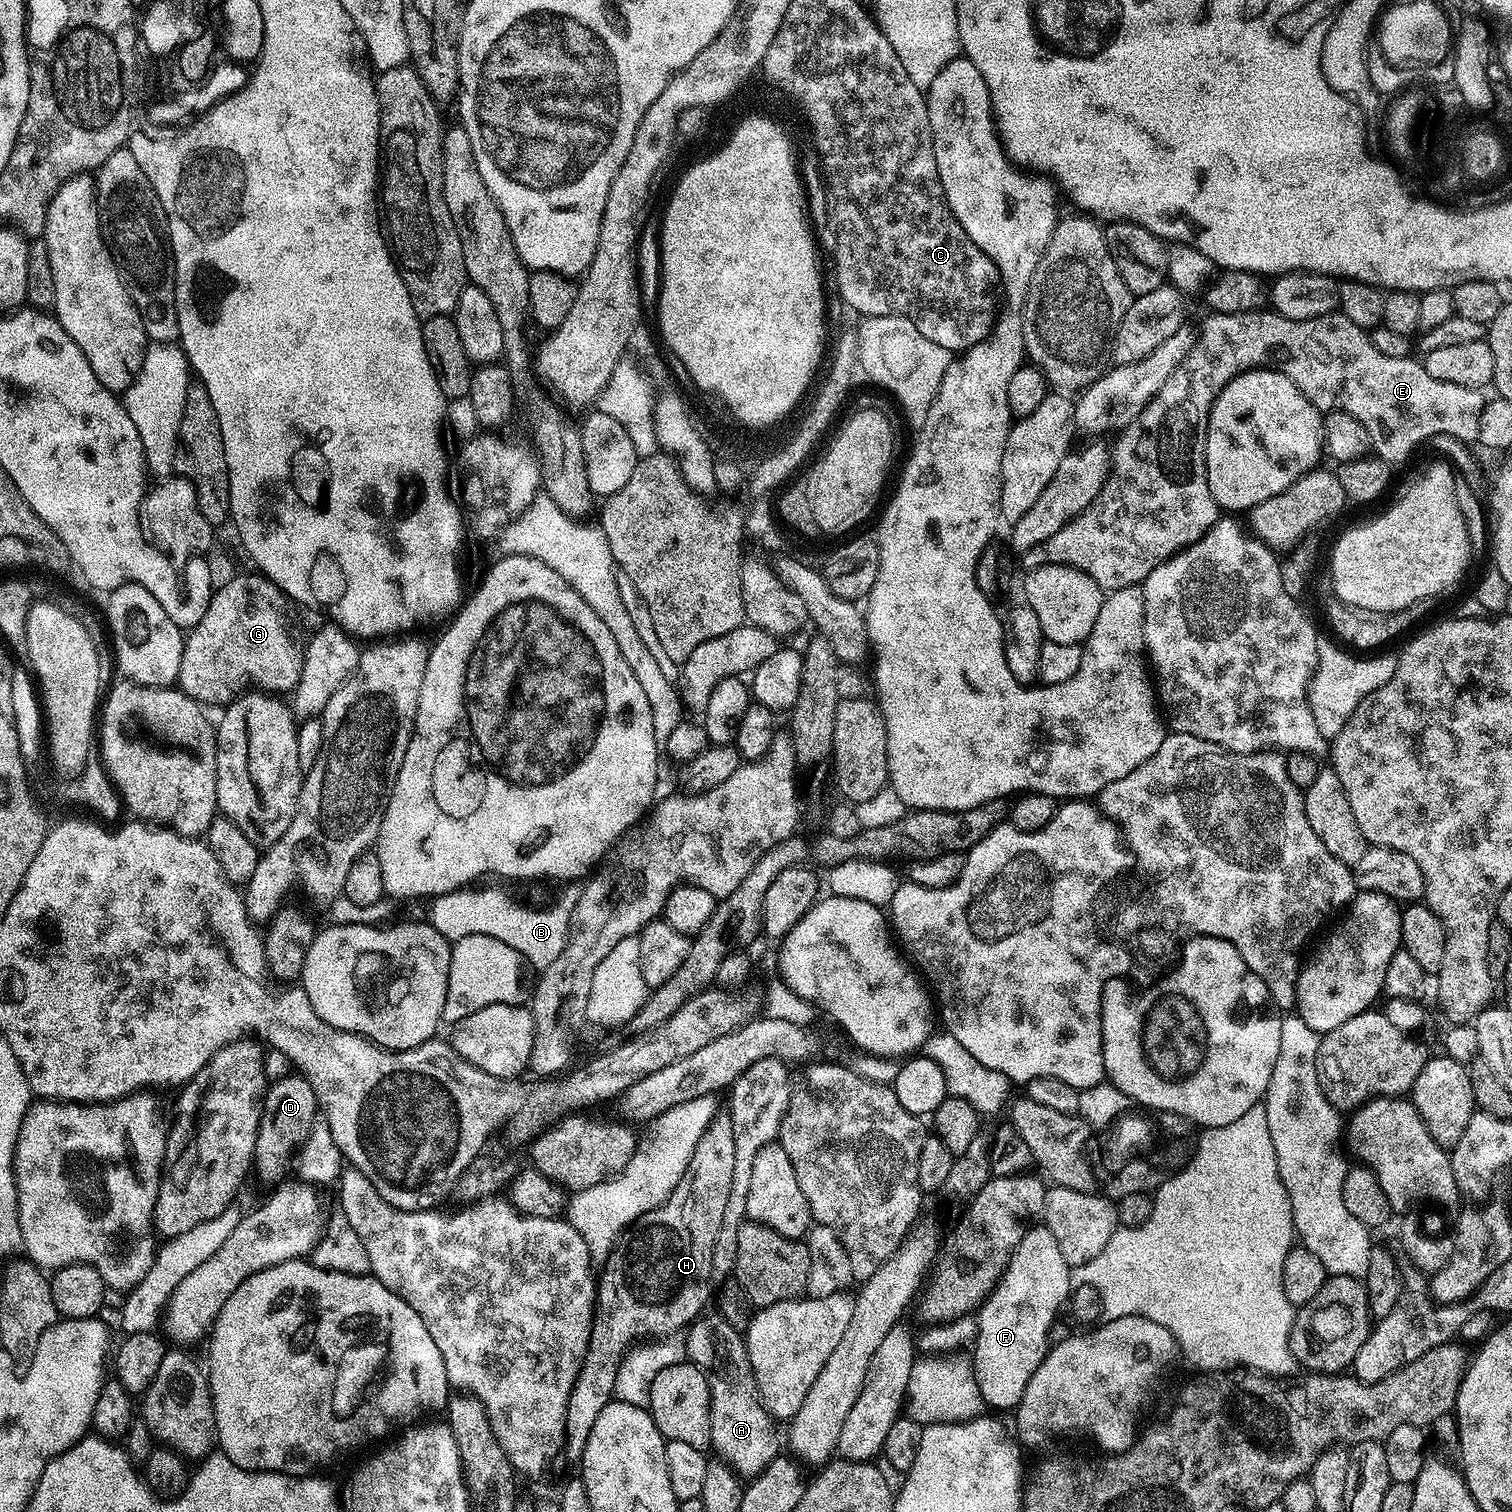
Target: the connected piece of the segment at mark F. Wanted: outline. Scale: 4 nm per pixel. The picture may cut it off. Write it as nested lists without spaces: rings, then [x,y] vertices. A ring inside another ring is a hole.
[[[1043,1226],[1029,1227],[996,1288],[984,1299],[975,1317],[976,1349],[970,1355],[970,1363],[978,1390],[989,1409],[1012,1410],[1020,1403],[1026,1382],[1030,1382],[1034,1370],[1038,1370],[1048,1353],[1048,1331],[1060,1308],[1062,1312],[1067,1305],[1073,1287],[1070,1266],[1062,1258],[1054,1234]]]

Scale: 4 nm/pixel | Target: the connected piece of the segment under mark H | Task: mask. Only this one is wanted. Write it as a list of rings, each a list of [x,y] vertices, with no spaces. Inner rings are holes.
[[[717,1111],[706,1126],[702,1138],[698,1138],[694,1154],[690,1158],[690,1166],[686,1166],[686,1174],[682,1174],[678,1186],[674,1186],[672,1193],[658,1207],[642,1214],[633,1224],[628,1225],[603,1261],[604,1269],[598,1272],[596,1309],[592,1318],[592,1332],[588,1335],[588,1349],[568,1399],[566,1436],[576,1446],[584,1445],[594,1418],[598,1418],[601,1410],[608,1405],[613,1395],[616,1369],[630,1346],[641,1338],[660,1338],[665,1335],[663,1332],[685,1329],[703,1310],[704,1303],[708,1300],[708,1283],[713,1283],[714,1280],[708,1252],[714,1254],[714,1238],[718,1238],[718,1226],[722,1226],[726,1198],[730,1198],[735,1157],[731,1118],[727,1111]]]

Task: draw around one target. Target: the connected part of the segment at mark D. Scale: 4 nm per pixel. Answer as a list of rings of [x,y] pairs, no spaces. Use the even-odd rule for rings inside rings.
[[[289,1074],[281,1080],[271,1081],[268,1091],[264,1094],[264,1109],[258,1126],[254,1176],[264,1184],[279,1185],[287,1177],[284,1175],[288,1172],[288,1163],[291,1160],[293,1163],[300,1145],[310,1134],[310,1126],[316,1119],[318,1101],[310,1082],[303,1074]]]

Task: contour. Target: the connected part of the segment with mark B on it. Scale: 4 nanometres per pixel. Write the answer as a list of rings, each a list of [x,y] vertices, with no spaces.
[[[465,886],[455,892],[447,892],[435,897],[431,901],[432,909],[426,916],[427,923],[431,924],[438,934],[445,936],[448,941],[455,942],[466,938],[470,934],[486,934],[490,938],[498,938],[498,942],[506,942],[515,952],[519,952],[521,957],[529,965],[532,964],[536,970],[543,970],[562,954],[562,950],[568,941],[568,927],[570,926],[570,914],[577,911],[575,887],[568,886],[564,893],[557,898],[556,904],[549,908],[531,908],[528,904],[519,904],[512,896],[507,896],[500,888],[476,888],[477,886]]]

